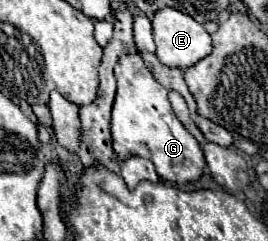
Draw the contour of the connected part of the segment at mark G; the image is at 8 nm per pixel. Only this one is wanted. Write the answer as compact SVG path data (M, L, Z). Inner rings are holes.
M135 53L121 57L115 65L115 79L117 95L113 103L111 135L117 161L123 163L129 157L145 157L155 165L157 175L167 183L185 185L197 181L203 175L203 169L207 167L203 149L175 117L167 99L167 89L153 79L141 55Z

